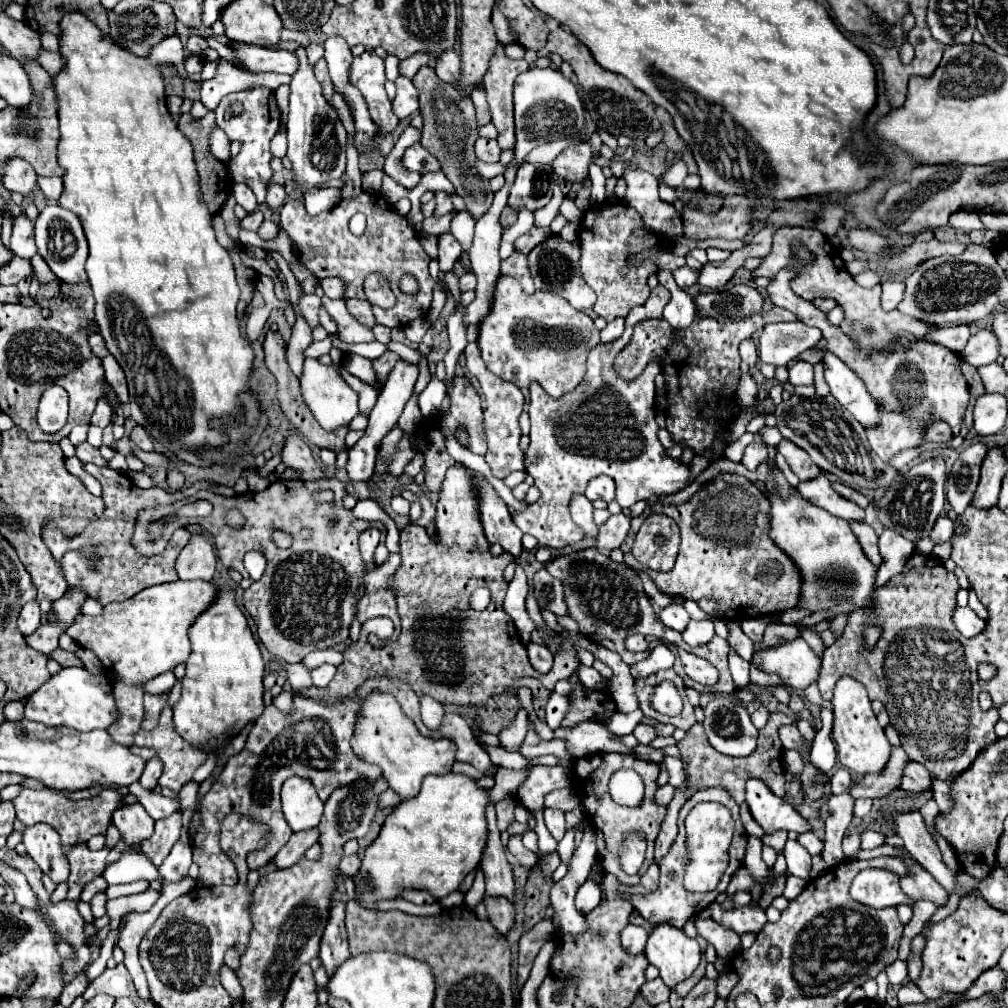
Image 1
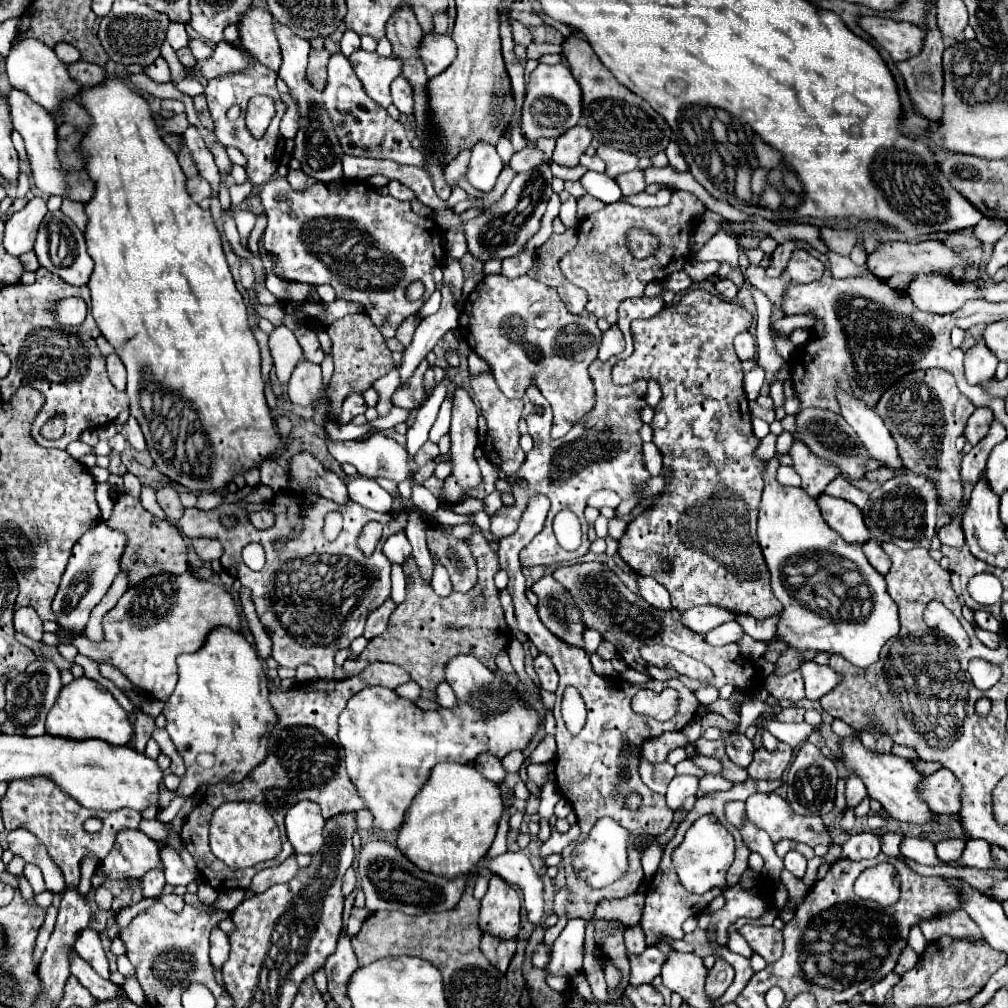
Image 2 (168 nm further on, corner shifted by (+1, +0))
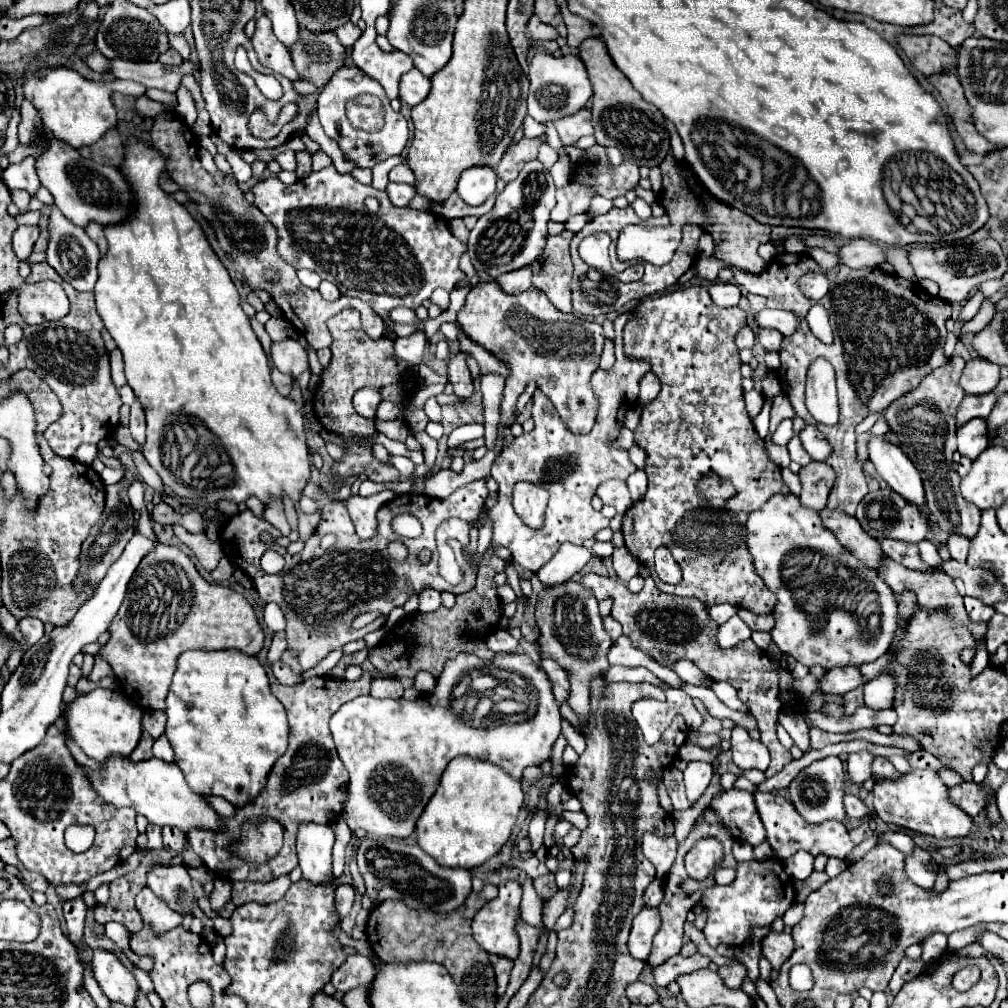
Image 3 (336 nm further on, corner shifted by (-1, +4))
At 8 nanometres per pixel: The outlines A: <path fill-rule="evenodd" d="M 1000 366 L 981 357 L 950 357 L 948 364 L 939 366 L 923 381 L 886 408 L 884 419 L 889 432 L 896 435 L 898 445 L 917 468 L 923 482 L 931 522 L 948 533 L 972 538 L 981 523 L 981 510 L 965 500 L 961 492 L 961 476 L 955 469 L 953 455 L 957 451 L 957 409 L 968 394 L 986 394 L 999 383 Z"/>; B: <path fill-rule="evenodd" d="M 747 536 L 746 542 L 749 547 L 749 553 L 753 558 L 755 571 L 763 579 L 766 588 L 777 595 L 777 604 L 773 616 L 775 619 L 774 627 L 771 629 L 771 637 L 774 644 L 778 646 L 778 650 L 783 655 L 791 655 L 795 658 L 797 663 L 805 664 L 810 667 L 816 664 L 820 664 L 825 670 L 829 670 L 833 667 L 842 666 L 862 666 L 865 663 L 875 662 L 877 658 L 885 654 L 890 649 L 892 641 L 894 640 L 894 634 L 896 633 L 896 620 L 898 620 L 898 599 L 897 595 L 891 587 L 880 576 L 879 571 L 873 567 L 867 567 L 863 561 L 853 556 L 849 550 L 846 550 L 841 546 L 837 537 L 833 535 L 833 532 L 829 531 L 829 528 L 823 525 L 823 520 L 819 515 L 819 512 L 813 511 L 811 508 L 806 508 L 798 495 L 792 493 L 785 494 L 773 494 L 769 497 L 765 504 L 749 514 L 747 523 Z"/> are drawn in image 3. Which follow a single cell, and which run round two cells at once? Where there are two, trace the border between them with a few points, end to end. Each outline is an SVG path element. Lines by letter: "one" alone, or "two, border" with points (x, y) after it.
A: two, border (967, 358), (959, 381), (960, 387), (966, 394)
B: one

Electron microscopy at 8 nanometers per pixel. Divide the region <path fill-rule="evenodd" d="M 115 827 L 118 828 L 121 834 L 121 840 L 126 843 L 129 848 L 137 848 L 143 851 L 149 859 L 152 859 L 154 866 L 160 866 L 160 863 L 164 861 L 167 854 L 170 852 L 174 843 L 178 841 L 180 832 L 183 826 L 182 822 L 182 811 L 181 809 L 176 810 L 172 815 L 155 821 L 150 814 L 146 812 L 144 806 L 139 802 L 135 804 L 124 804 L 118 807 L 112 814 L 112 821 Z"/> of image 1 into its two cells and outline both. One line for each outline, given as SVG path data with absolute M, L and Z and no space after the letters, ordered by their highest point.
M139 802L124 804L112 814L112 821L121 834L121 840L129 848L140 847L140 843L154 833L155 820Z
M181 809L164 819L155 821L154 833L140 843L140 849L152 859L154 866L160 866L174 843L179 840L182 826Z

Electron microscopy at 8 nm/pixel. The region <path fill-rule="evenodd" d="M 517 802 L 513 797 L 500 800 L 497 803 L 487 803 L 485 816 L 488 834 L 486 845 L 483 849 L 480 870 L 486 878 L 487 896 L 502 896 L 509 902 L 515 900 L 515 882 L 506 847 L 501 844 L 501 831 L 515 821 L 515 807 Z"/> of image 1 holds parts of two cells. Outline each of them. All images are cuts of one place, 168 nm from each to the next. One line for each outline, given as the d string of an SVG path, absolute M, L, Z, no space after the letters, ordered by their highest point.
M508 797L495 803L495 814L497 818L497 828L500 831L506 831L506 828L515 821L515 807L517 802L513 797Z
M495 803L485 806L488 834L486 845L483 849L480 870L486 878L487 896L502 896L509 902L515 900L515 882L506 847L501 844L501 831L497 828Z

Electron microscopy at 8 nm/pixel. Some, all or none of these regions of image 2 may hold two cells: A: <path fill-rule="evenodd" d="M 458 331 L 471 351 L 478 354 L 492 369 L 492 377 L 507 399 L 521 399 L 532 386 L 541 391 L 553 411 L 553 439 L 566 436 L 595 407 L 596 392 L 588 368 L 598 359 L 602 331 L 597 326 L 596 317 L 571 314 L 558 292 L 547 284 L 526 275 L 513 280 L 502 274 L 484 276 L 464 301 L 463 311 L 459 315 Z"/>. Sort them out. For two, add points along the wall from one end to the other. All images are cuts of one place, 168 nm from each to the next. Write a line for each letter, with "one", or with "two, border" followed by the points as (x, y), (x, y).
A: one

